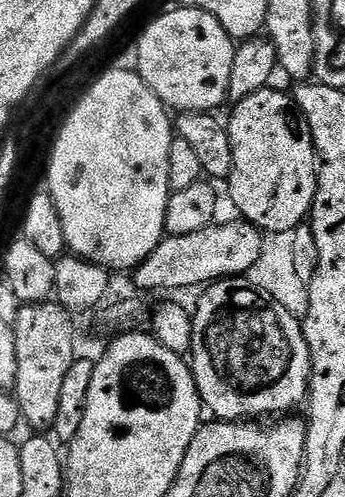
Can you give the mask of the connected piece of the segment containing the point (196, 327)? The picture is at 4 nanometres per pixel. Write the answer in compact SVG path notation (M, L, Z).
M228 277L211 284L197 301L196 311L194 307L190 366L200 402L220 421L252 421L260 417L256 415L279 416L295 412L292 410L307 400L308 378L312 376L310 349L304 340L301 320L289 318L287 327L286 315L273 297L240 282L239 278Z

